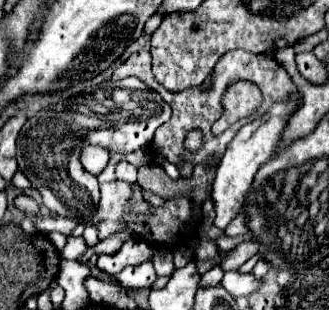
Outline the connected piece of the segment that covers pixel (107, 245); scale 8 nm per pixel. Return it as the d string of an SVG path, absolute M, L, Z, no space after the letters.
M126 229L126 231L121 231L106 238L104 241L99 241L94 247L89 247L85 253L77 258L77 261L81 263L86 263L93 254L107 254L112 255L117 252L121 246L131 238L131 233Z

